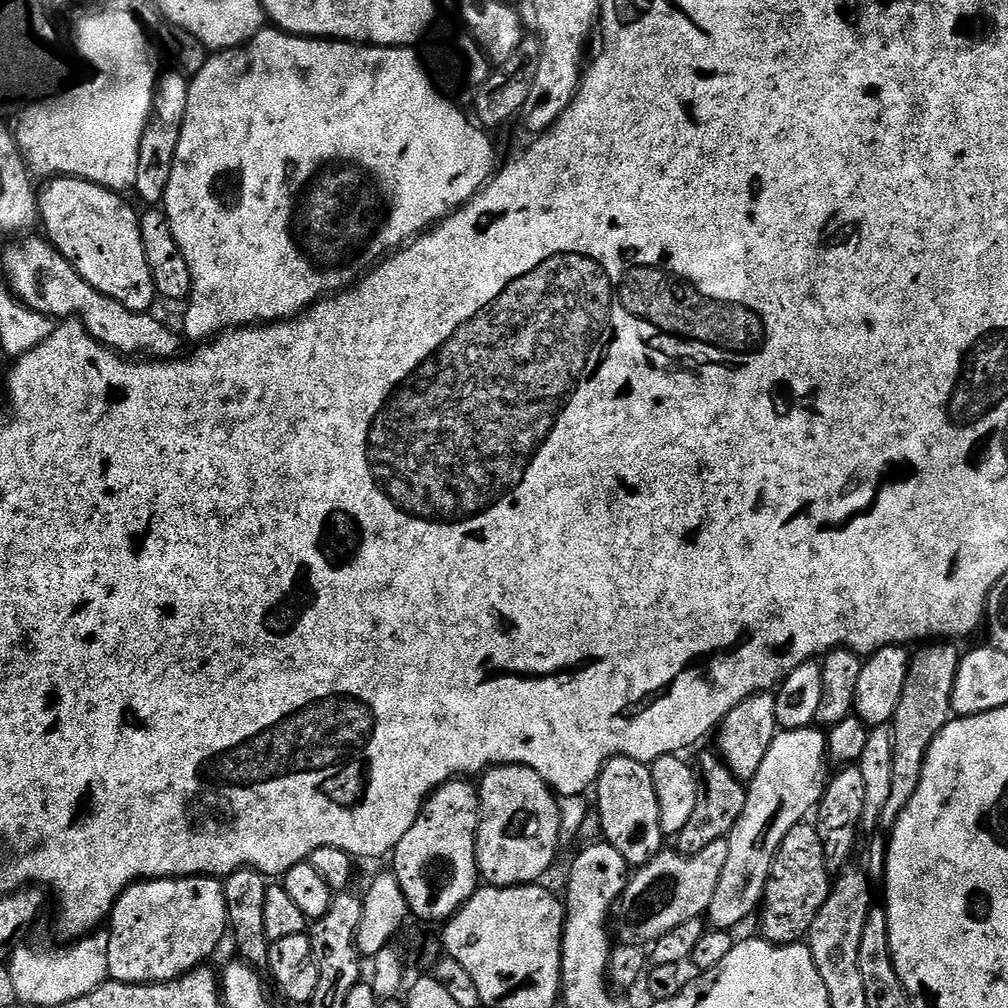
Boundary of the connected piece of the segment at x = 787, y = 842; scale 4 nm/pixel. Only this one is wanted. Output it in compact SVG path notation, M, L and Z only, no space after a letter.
M812 822L794 826L794 830L782 838L782 846L778 846L772 863L762 911L758 916L759 935L775 945L801 943L810 926L814 926L814 918L818 918L818 910L822 910L826 902L829 887L830 869L824 862L820 831Z

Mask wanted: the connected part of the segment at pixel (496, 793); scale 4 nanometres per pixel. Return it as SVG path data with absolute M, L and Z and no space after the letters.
M497 764L478 780L480 825L476 831L476 871L485 885L513 888L543 881L560 843L560 805L540 775L521 764Z

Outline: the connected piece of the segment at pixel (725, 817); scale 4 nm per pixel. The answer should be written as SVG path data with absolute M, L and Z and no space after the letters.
M715 751L712 752L704 752L697 760L694 760L698 799L692 817L686 822L686 827L674 838L674 844L677 844L675 847L681 856L702 854L702 850L706 850L706 846L711 846L712 843L727 838L732 833L732 827L738 822L738 818L742 818L742 810L746 806L748 790L745 781L738 779L728 769L723 756Z

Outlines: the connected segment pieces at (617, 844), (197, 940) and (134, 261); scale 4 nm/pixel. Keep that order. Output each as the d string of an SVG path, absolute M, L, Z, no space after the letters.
M615 756L604 763L604 768L594 785L596 792L596 804L594 800L594 812L600 815L600 828L604 831L603 839L622 858L626 858L629 866L639 866L650 862L665 847L666 837L662 830L662 822L658 822L658 794L654 794L654 778L649 765L638 762L634 758Z
M180 876L176 880L142 880L137 883L134 883L130 885L123 894L121 894L118 899L116 899L116 905L112 907L112 915L110 919L107 921L106 924L107 929L106 935L108 938L108 974L109 977L115 983L118 984L165 984L168 980L177 980L179 976L185 976L187 972L192 972L196 968L201 967L205 962L208 962L208 959L211 958L212 955L215 954L216 952L216 947L219 946L220 943L223 942L224 936L226 940L226 933L229 931L229 926L228 926L228 911L226 910L226 898L224 897L224 886L223 883L217 877L214 876Z
M52 178L45 188L38 192L40 201L40 220L47 239L74 266L74 270L94 290L114 298L114 302L122 302L135 312L149 311L152 303L158 300L154 278L150 274L150 266L146 262L146 250L142 250L142 234L140 233L140 216L124 201L125 197L110 188L103 188L89 180L75 178Z

